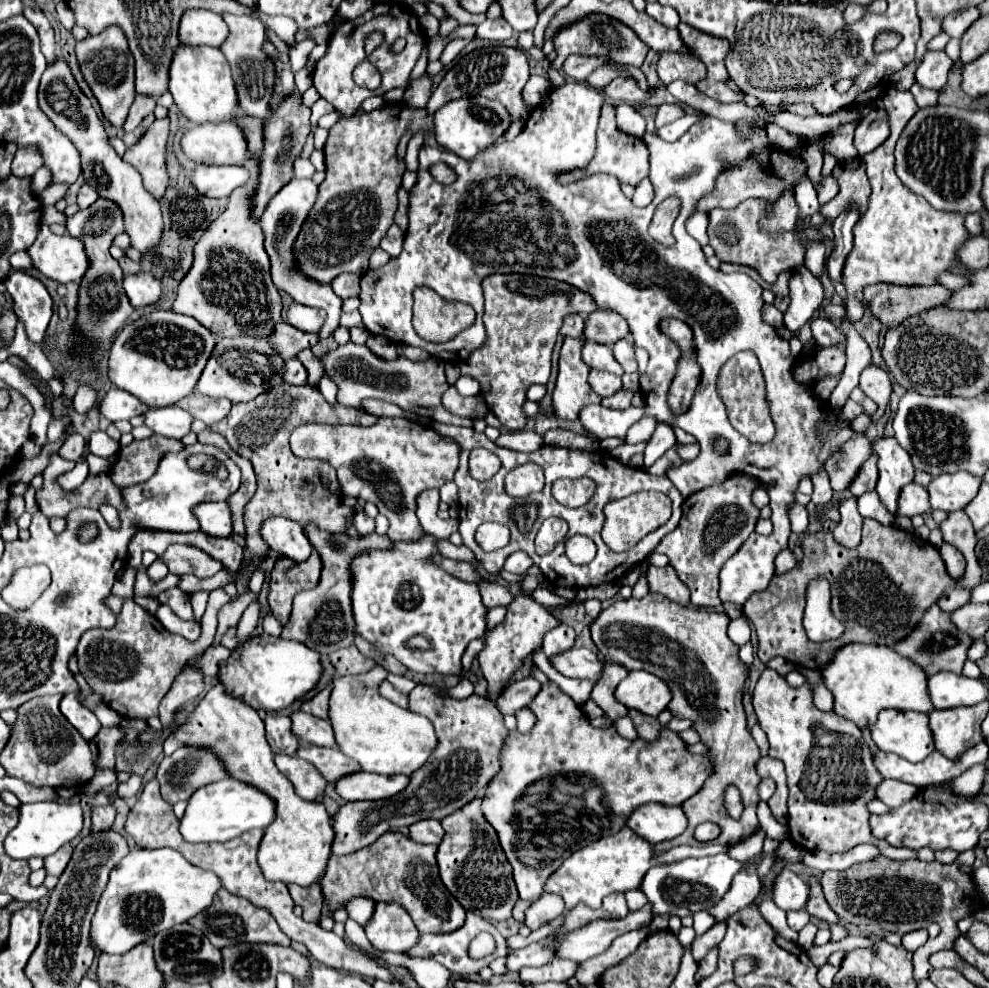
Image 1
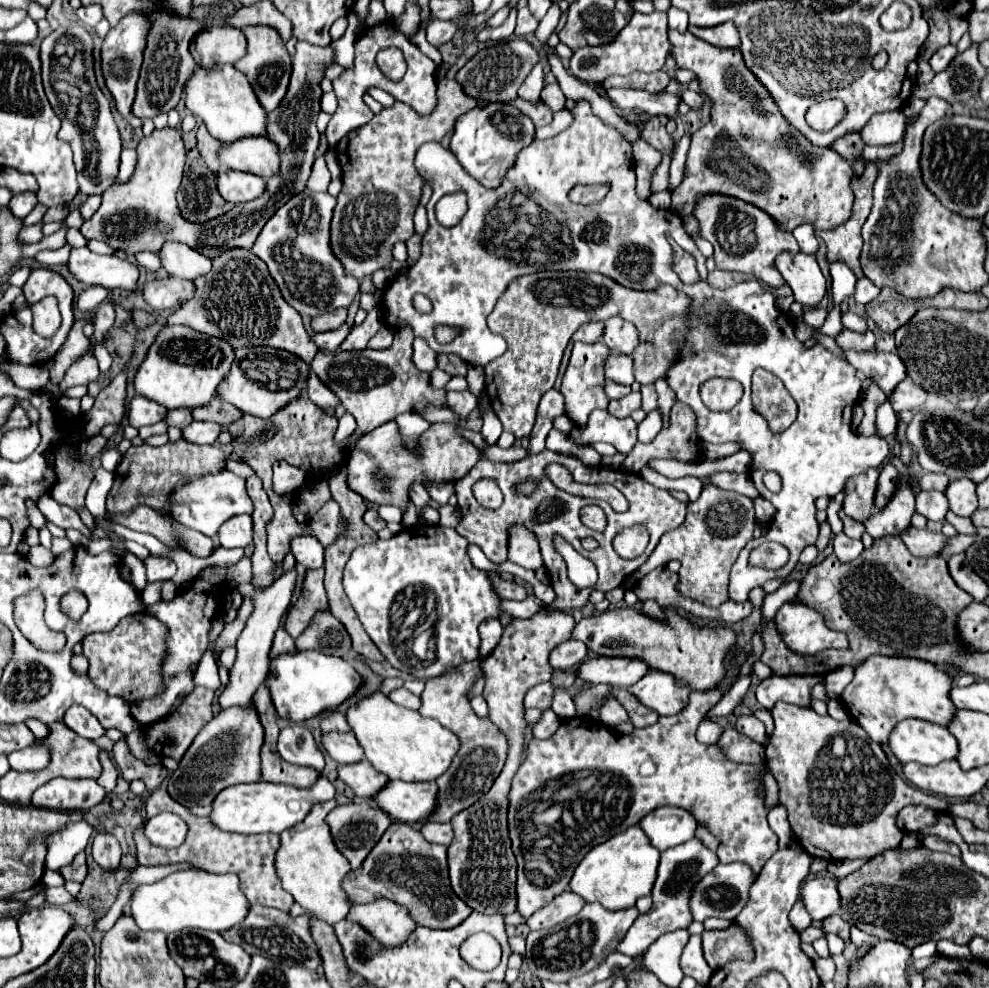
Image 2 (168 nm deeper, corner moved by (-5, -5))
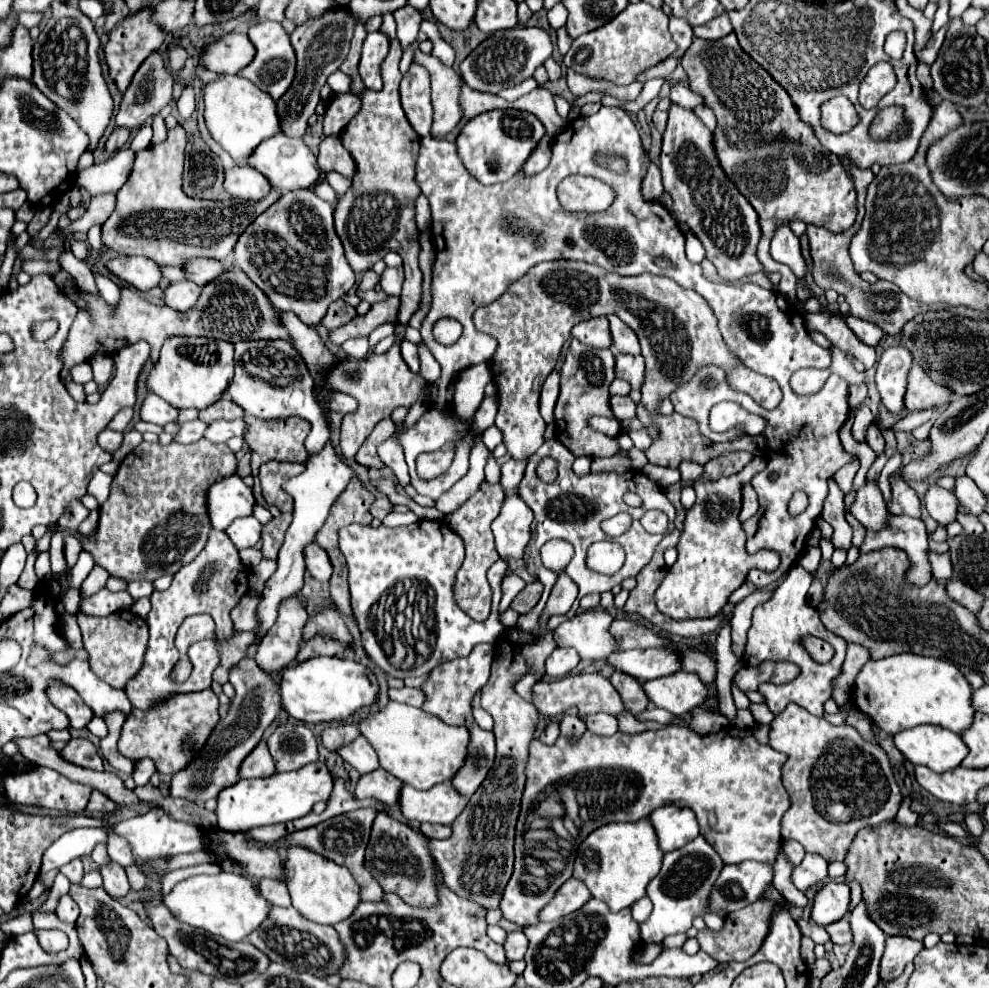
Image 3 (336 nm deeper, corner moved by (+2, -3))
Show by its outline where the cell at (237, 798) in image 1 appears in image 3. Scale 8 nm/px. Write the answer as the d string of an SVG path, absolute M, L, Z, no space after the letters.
M321 761L309 763L303 769L291 773L275 773L275 777L267 779L241 779L217 795L217 809L215 809L217 825L223 831L245 833L253 827L293 821L307 815L317 801L327 801L331 789L333 789L331 773Z

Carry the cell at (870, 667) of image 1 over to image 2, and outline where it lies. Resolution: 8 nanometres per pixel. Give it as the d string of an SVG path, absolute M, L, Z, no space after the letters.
M874 655L868 657L860 667L856 667L856 675L846 687L842 701L854 715L852 719L874 741L888 743L892 729L902 719L914 717L948 727L948 723L952 723L956 715L956 707L950 699L950 689L952 675L932 663L924 663L922 659L894 659Z

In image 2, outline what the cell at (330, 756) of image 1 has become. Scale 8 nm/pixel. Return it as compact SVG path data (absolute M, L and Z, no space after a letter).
M366 759L360 763L354 763L354 765L338 767L338 775L342 781L346 781L350 785L354 795L362 797L362 799L372 799L376 795L376 791L382 791L386 787L386 783L390 781L384 773L378 773L372 767L372 763L368 763Z

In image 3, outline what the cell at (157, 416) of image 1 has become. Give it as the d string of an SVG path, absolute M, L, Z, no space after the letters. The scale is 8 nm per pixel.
M235 419L235 421L213 421L211 425L207 425L203 439L211 441L211 443L223 443L233 435L243 435L245 431L245 421L243 419Z

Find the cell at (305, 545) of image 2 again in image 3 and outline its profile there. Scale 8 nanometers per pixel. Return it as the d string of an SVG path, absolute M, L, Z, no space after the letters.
M313 541L305 547L305 565L307 571L321 583L329 581L329 573L331 573L331 565L329 565L329 557L325 557L325 551Z

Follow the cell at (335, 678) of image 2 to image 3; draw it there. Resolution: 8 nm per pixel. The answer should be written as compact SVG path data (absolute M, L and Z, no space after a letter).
M311 657L295 663L279 681L283 711L305 723L347 719L359 707L373 703L377 699L377 691L379 685L369 667L341 657Z

